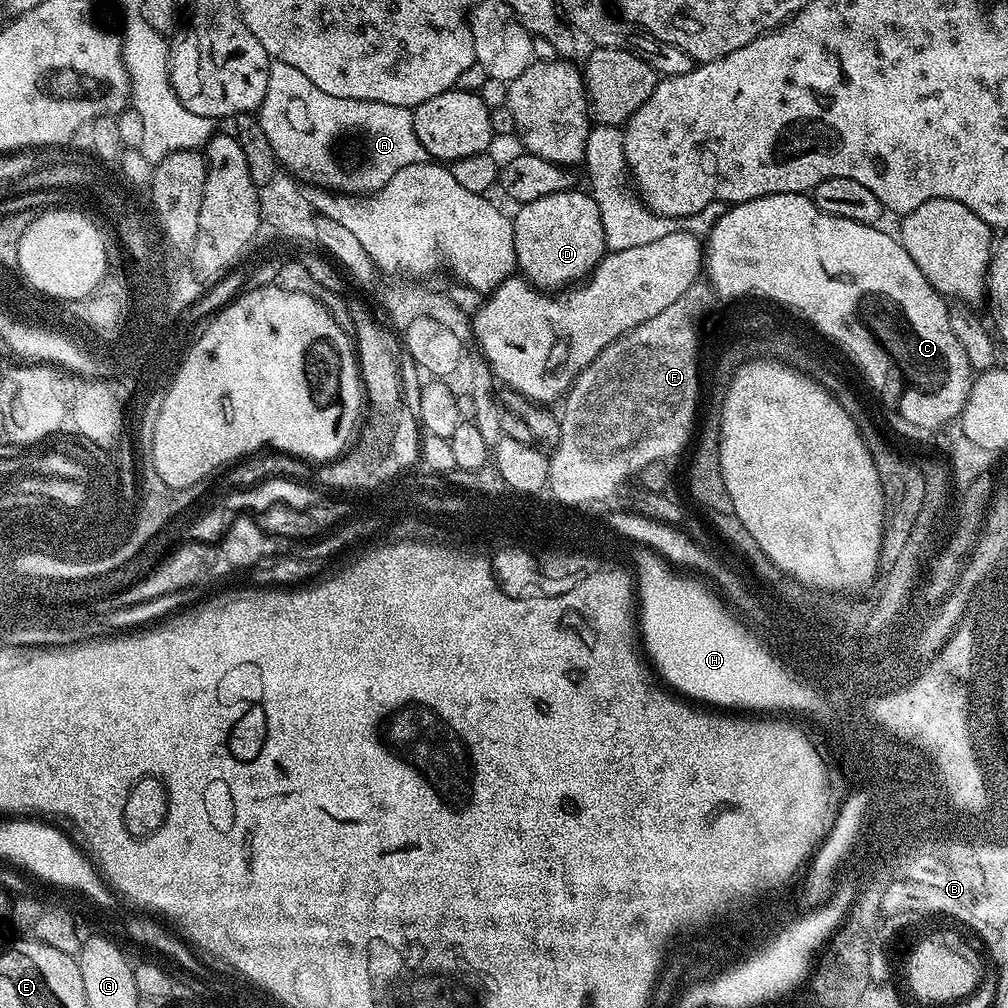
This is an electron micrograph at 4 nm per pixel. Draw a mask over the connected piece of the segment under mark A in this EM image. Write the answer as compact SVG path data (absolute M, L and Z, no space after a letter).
M277 63L269 67L266 98L258 109L262 130L273 148L279 167L305 185L326 188L345 196L371 196L386 186L398 170L423 164L429 159L428 151L422 142L418 142L412 113L413 109L390 106L386 102L334 98L326 94L326 90L318 90L318 86L314 86L306 74L294 70L294 66Z

